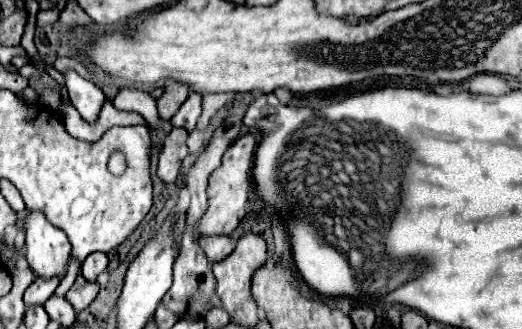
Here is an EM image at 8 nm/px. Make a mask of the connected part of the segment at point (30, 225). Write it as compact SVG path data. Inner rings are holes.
M28 211L24 221L26 259L38 277L64 277L70 257L70 241L62 229L48 223L44 213Z

